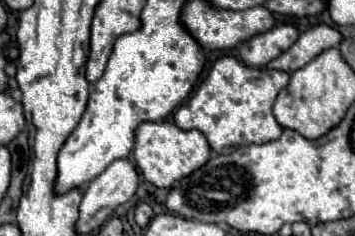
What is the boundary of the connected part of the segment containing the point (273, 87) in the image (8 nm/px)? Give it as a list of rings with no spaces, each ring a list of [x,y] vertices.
[[[223,56],[213,64],[195,94],[177,108],[175,124],[181,130],[201,130],[217,154],[231,154],[249,142],[277,140],[283,128],[277,124],[271,108],[279,90],[287,84],[289,74],[283,70],[249,68],[235,56]]]

